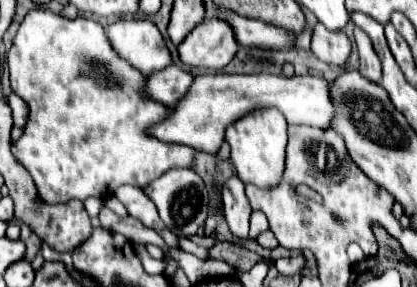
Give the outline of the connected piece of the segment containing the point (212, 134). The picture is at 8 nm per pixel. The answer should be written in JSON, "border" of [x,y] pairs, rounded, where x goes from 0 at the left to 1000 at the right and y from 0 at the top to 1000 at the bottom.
{"border":[[[501,258],[468,265],[458,307],[420,362],[410,404],[391,425],[353,446],[357,474],[391,488],[400,502],[439,502],[472,530],[516,537],[535,502],[535,453],[616,376],[659,369],[688,418],[688,432],[789,446],[799,432],[803,376],[794,362],[794,286],[755,265],[659,265],[659,258]]]}

